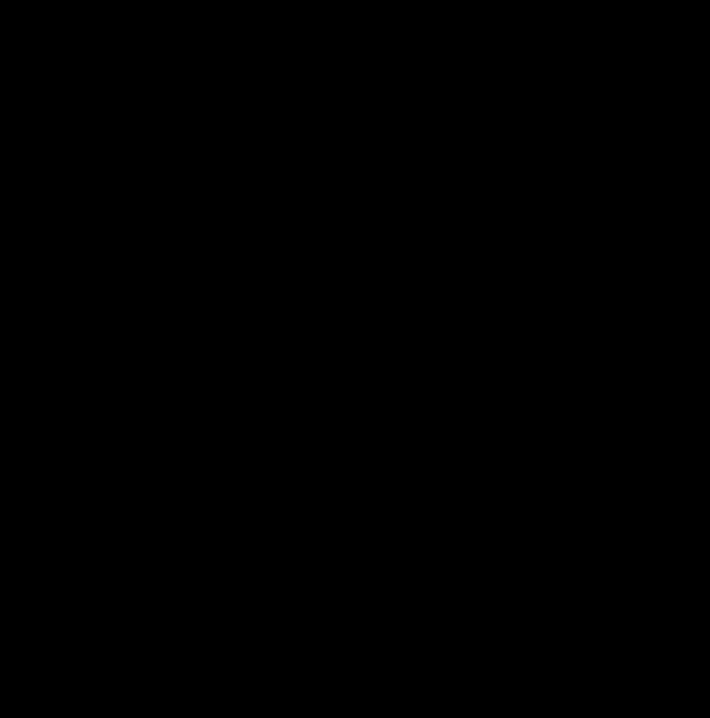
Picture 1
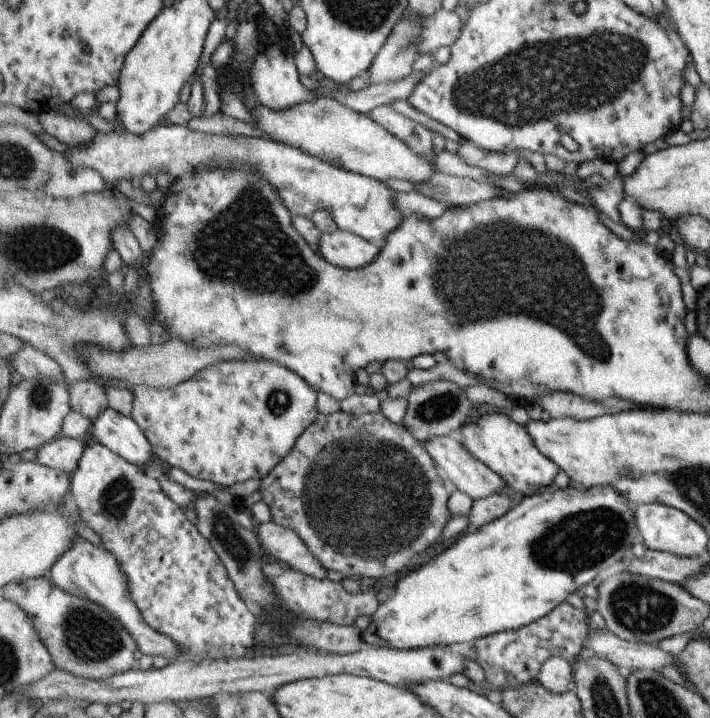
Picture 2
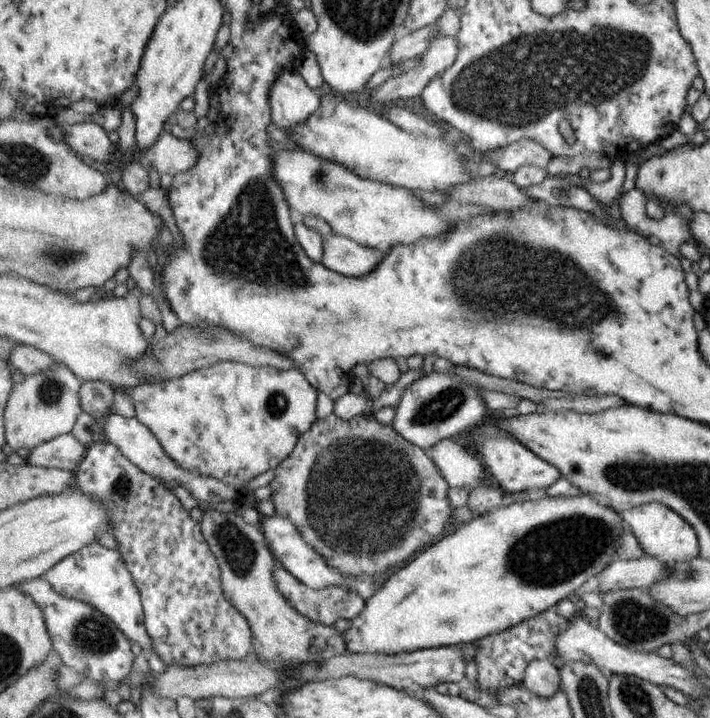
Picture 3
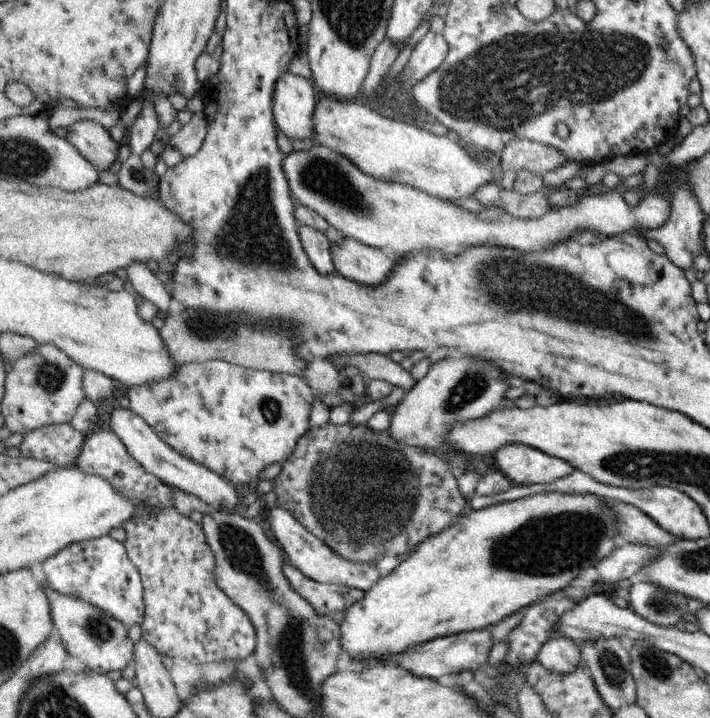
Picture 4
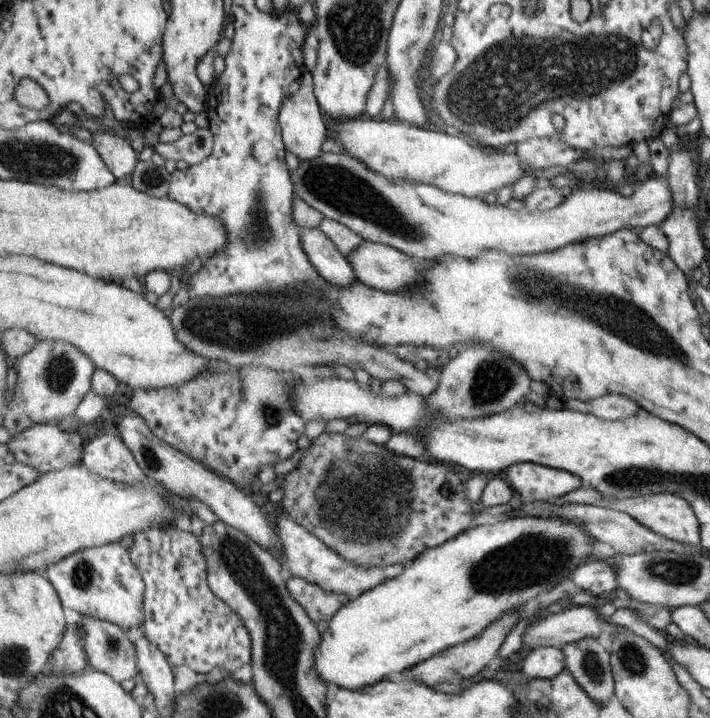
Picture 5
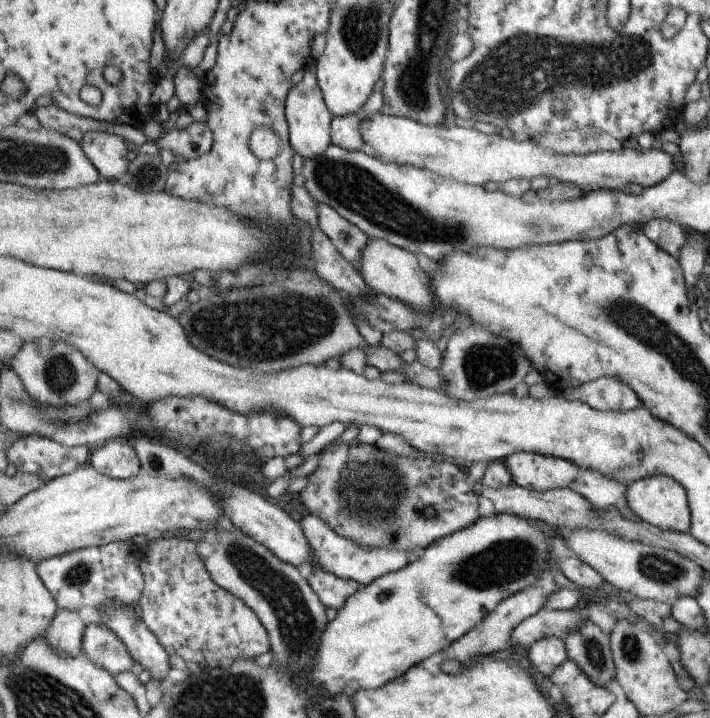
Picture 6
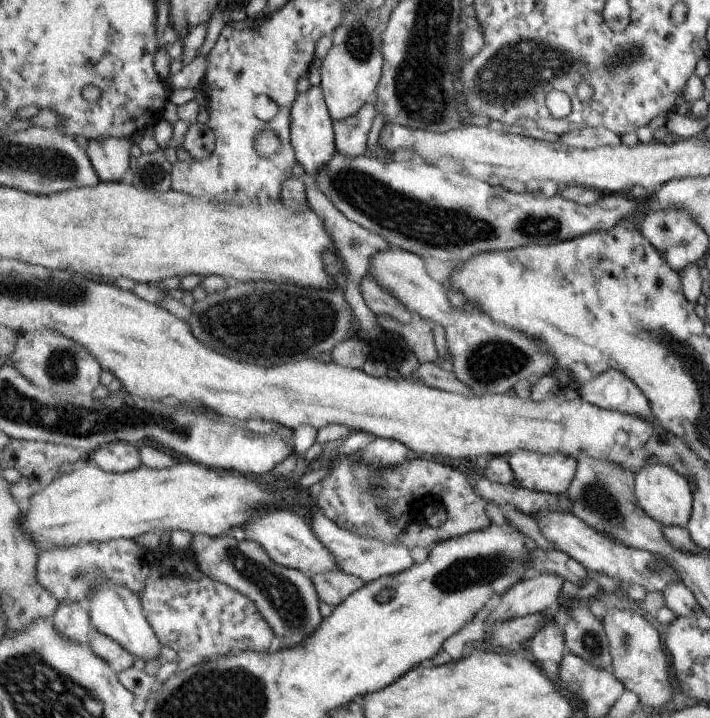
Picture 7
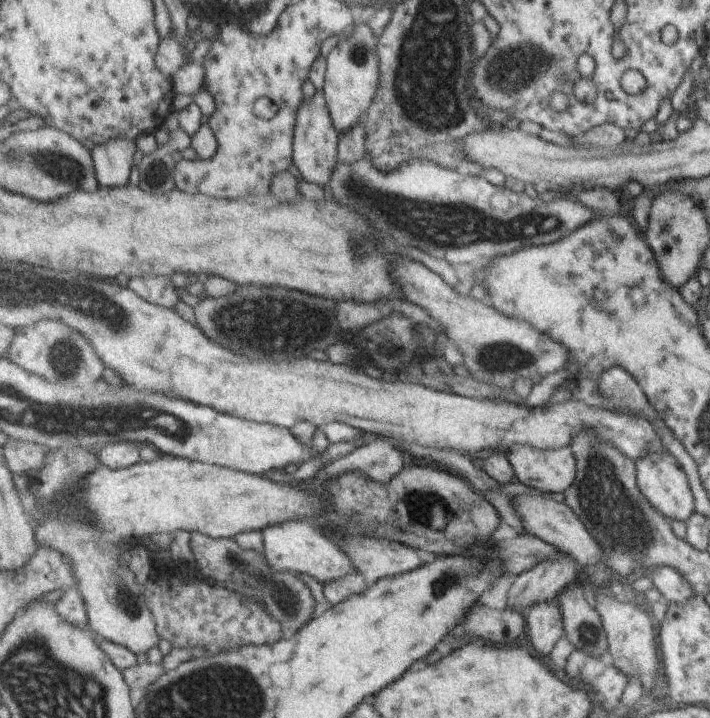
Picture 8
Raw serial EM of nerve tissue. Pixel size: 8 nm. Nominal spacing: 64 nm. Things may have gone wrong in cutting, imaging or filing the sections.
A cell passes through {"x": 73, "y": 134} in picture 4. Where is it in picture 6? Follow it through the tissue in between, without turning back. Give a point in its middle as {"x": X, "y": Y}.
{"x": 110, "y": 154}

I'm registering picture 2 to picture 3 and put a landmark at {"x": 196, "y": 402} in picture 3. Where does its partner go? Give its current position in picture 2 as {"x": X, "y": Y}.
{"x": 193, "y": 403}

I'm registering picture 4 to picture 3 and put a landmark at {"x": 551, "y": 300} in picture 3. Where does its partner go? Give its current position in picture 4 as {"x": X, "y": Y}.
{"x": 555, "y": 304}

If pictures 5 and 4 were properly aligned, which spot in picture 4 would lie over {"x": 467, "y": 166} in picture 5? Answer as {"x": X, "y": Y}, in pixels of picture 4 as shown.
{"x": 459, "y": 164}

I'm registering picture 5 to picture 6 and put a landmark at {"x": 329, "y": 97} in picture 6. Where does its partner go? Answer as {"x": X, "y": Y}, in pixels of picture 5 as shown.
{"x": 326, "y": 109}

